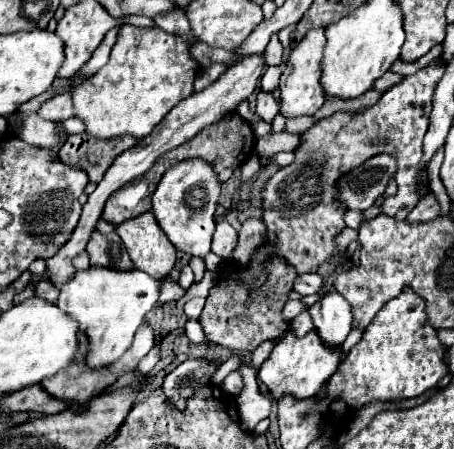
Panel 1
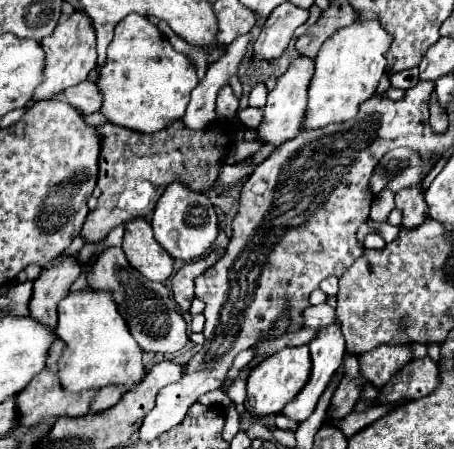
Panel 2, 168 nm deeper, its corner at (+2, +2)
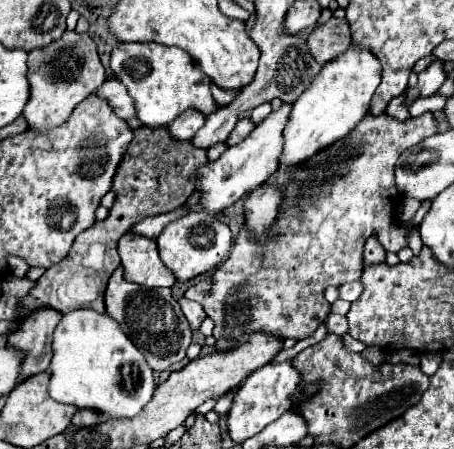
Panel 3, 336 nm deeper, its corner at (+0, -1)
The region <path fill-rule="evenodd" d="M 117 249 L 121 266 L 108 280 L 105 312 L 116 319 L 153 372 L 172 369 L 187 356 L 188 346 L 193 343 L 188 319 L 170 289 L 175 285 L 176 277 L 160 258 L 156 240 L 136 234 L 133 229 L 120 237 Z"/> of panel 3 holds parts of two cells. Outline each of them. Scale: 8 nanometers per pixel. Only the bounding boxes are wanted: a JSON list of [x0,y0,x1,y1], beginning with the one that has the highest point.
[[117,229,176,288],[104,266,193,372]]

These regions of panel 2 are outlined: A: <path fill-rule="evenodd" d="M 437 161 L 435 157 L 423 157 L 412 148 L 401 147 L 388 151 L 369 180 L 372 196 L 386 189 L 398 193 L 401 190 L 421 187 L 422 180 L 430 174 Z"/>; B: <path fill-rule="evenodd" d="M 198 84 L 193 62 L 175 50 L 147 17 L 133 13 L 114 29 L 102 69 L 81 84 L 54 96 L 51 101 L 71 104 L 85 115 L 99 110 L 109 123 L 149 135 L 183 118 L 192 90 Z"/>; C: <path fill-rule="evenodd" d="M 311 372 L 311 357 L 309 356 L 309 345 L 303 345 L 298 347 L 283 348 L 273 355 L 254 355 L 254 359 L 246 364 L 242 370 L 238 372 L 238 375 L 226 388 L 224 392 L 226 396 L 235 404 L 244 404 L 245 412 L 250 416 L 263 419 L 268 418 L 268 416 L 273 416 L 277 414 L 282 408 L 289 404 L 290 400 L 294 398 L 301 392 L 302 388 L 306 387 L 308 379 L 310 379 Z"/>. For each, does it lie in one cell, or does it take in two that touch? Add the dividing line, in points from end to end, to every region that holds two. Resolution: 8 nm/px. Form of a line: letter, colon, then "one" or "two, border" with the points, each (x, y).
A: one
B: two, border (97, 72), (97, 86), (102, 95), (101, 110)
C: two, border (270, 356), (264, 359), (248, 375), (243, 403)

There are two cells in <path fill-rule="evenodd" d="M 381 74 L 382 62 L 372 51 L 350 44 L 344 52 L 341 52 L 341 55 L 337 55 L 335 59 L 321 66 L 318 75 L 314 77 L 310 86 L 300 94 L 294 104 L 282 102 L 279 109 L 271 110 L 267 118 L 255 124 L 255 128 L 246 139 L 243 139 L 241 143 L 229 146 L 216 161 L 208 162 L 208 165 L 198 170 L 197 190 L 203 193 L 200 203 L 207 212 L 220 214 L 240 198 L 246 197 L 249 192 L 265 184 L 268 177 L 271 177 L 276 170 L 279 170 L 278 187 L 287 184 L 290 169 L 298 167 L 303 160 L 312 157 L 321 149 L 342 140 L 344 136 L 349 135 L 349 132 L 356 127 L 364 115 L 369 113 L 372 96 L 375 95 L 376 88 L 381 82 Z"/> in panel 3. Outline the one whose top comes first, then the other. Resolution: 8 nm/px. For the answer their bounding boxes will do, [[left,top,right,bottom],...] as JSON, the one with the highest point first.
[[278,44,382,187],[197,102,293,214]]

